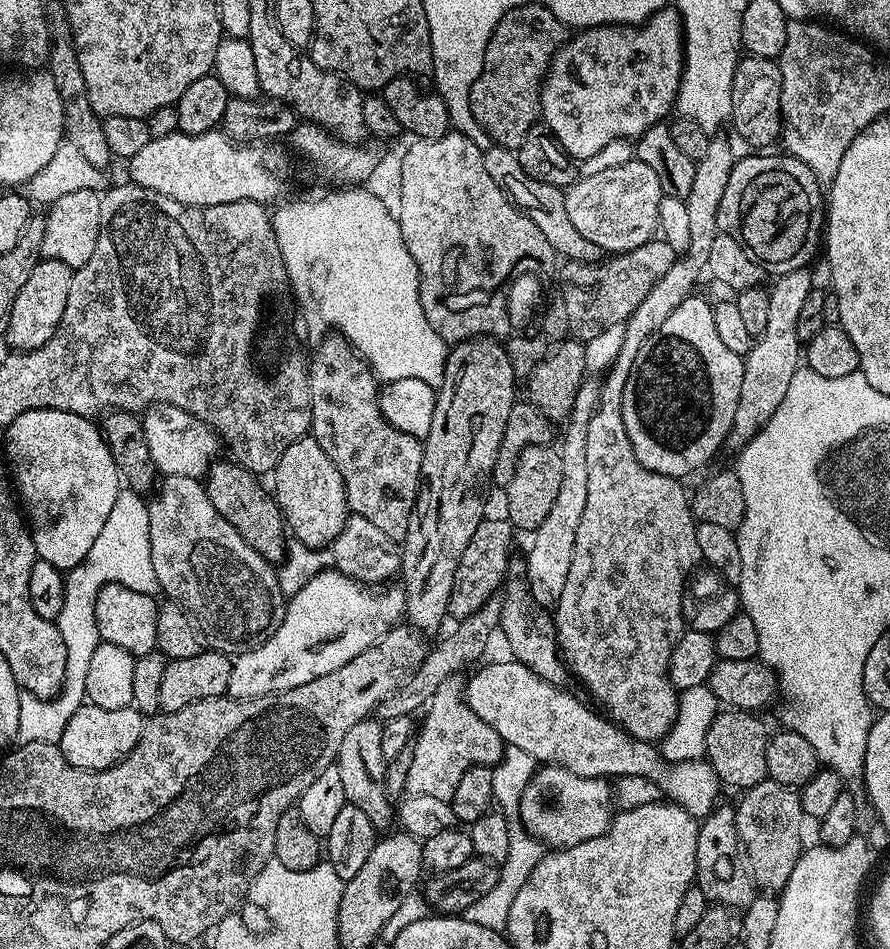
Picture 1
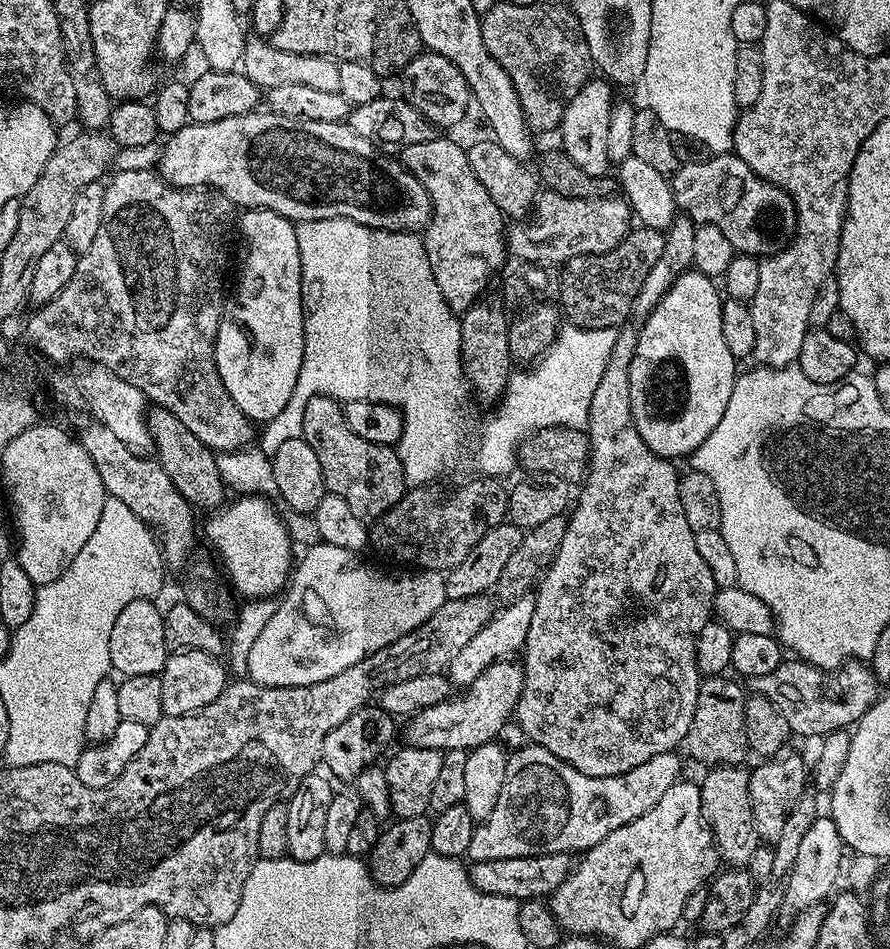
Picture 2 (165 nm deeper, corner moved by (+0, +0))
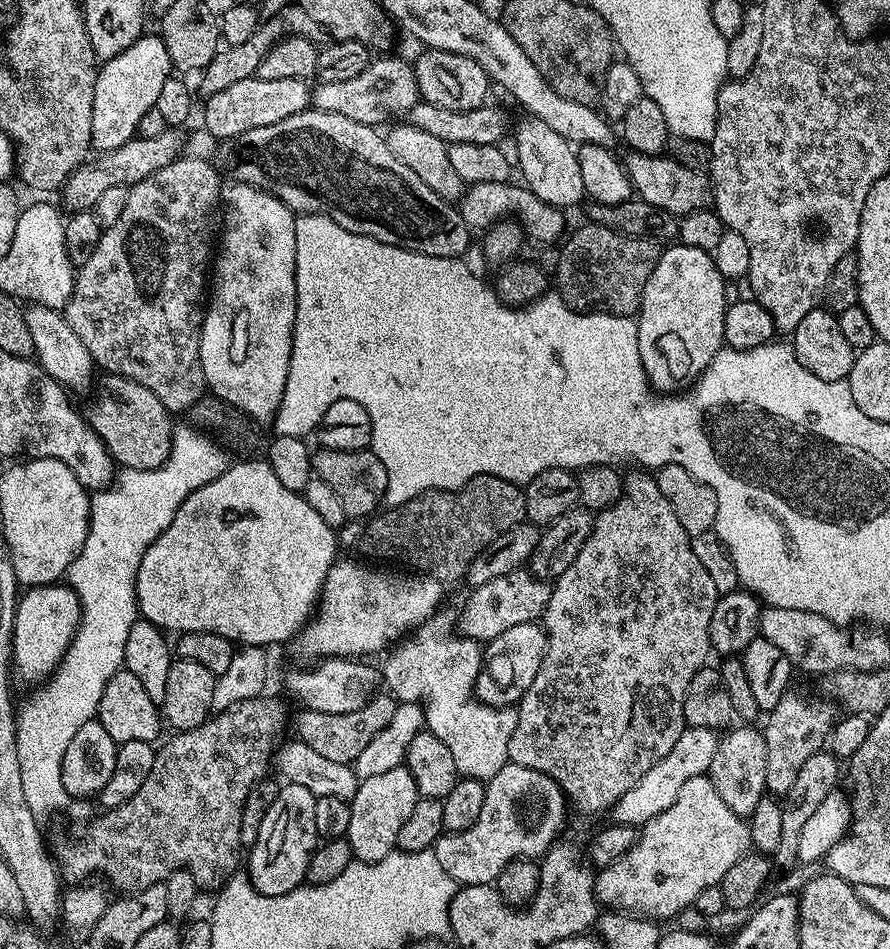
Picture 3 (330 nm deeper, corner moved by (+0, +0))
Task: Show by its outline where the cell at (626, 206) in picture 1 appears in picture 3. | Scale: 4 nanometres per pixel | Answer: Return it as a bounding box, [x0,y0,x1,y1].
[458,182,565,244]

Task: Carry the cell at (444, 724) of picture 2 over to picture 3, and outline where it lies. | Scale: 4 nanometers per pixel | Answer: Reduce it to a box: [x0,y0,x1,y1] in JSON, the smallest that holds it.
[475,622,548,708]

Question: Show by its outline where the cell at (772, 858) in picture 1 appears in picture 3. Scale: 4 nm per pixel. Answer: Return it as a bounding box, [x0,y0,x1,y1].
[762,690,838,797]

